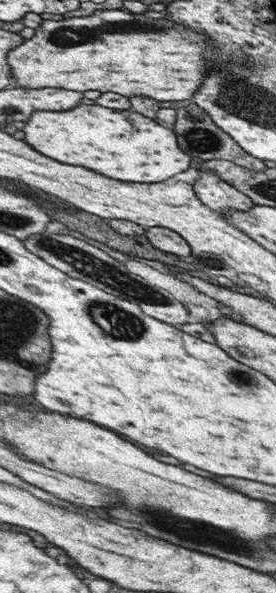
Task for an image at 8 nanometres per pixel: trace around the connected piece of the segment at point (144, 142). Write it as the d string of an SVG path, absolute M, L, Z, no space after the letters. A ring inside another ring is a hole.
M97 104L77 106L67 112L41 112L39 110L31 114L23 132L25 132L25 142L29 146L33 146L37 152L57 162L85 166L89 170L95 170L99 174L105 174L115 180L125 180L125 182L163 182L179 172L185 172L191 164L191 156L181 150L173 130L163 128L155 120L145 118L137 112L129 112L129 110L111 110Z

